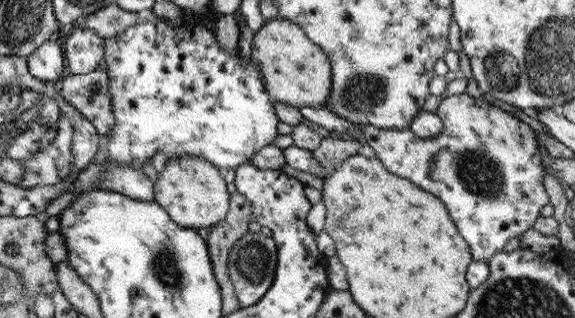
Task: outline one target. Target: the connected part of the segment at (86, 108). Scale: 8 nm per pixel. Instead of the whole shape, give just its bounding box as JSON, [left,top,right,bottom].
[62,61,113,136]

